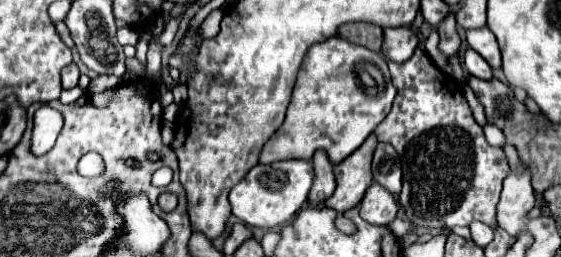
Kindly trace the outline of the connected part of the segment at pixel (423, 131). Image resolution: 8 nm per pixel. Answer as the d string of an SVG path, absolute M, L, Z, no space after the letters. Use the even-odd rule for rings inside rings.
M420 47L404 63L388 59L386 63L398 93L388 117L374 133L378 141L390 143L400 155L404 173L400 203L408 219L416 227L436 231L456 225L468 227L472 221L482 221L496 229L496 205L510 167L504 151L488 145L482 127L472 117L460 83L440 71Z

